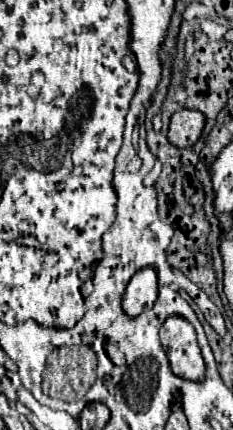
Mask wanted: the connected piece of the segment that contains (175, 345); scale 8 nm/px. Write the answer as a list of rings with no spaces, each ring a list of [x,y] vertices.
[[[180,316],[168,318],[160,328],[160,342],[176,376],[192,382],[204,380],[206,366],[190,322]]]

